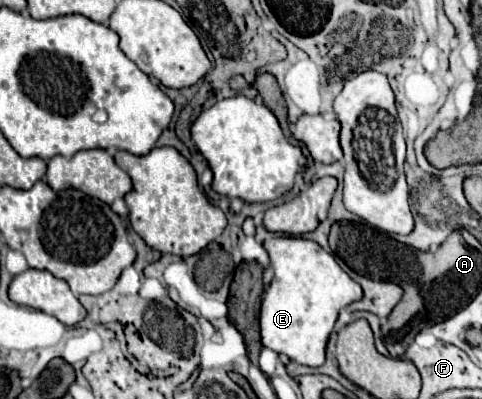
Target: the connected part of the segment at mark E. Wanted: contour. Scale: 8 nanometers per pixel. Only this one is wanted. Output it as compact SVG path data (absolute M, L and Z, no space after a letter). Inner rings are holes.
M277 237L265 241L271 257L273 281L263 295L260 309L261 342L275 353L287 355L301 365L319 367L325 363L325 345L337 321L339 309L363 297L361 285L355 283L315 241L303 237Z

